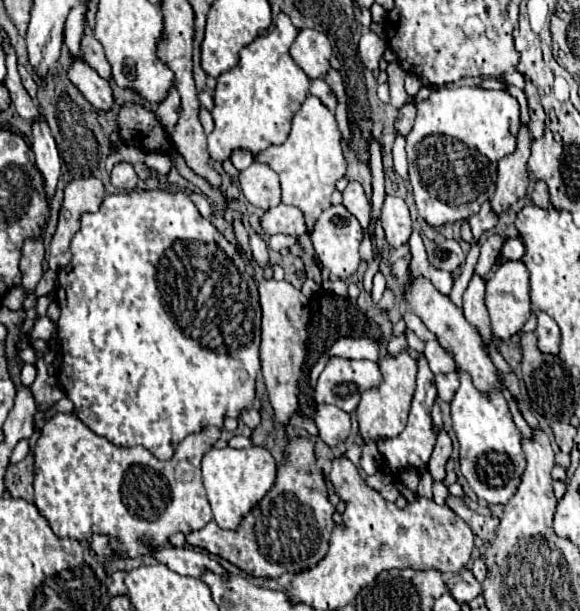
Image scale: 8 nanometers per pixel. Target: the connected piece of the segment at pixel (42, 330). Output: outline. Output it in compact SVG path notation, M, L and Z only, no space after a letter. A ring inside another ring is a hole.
M41 316L35 326L33 326L33 332L30 335L30 342L36 339L43 339L49 341L55 332L55 324L47 318L47 316Z

